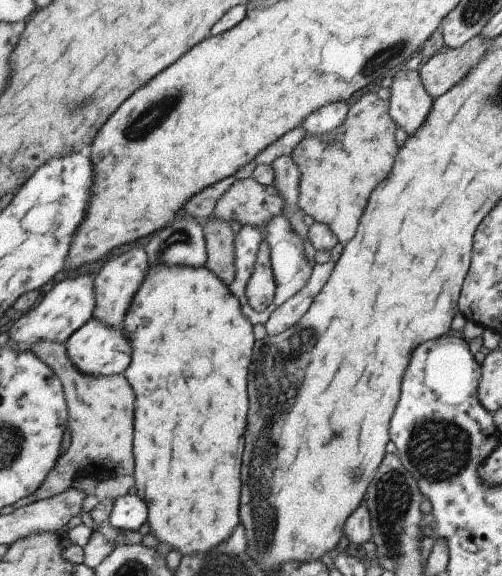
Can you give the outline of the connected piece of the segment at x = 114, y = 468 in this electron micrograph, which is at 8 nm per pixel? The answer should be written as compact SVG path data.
M36 341L32 349L46 361L61 379L65 388L69 406L71 444L60 456L53 472L42 483L41 489L34 493L36 502L52 499L73 486L80 476L110 477L119 475L135 475L135 425L134 425L134 391L125 374L116 376L94 377L76 367L70 359L66 343L56 341Z

